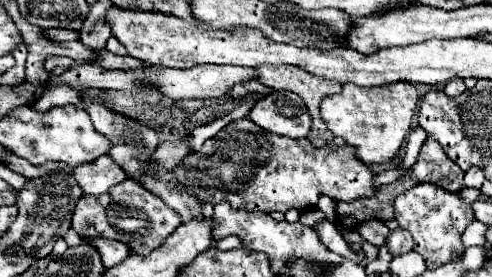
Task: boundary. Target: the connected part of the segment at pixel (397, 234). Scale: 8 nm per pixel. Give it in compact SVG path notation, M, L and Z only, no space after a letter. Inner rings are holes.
M396 228L388 234L386 238L386 246L388 250L398 256L398 254L404 254L404 252L410 252L412 250L412 238L410 238L410 232L402 230L402 228Z

